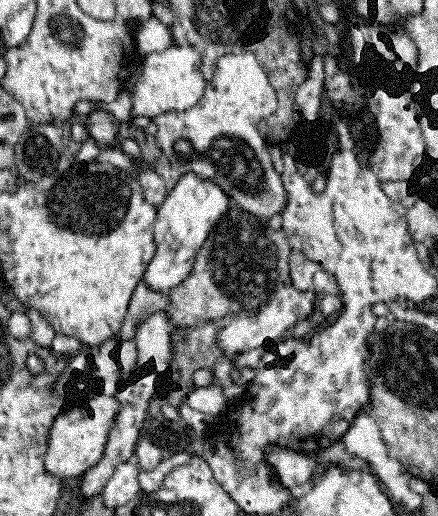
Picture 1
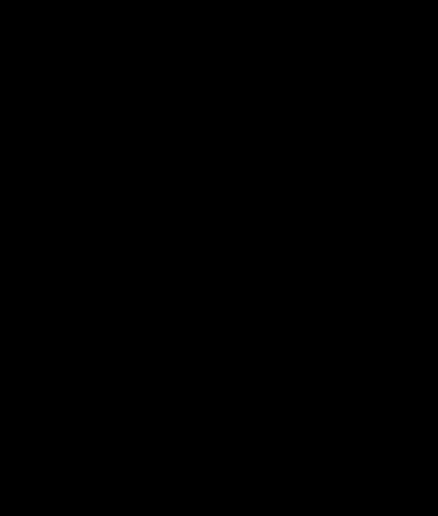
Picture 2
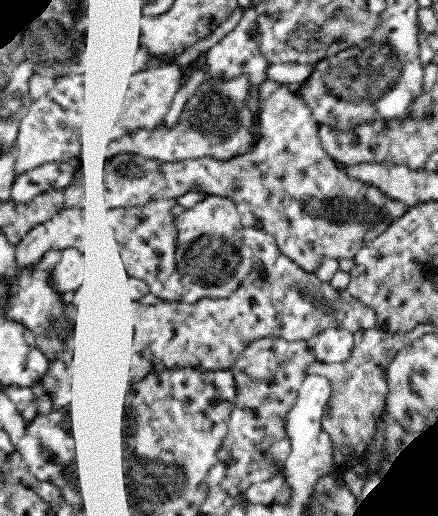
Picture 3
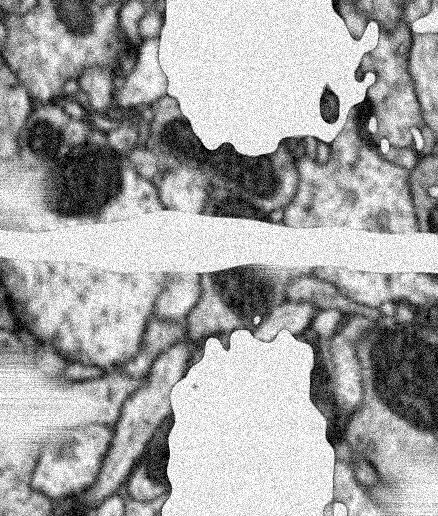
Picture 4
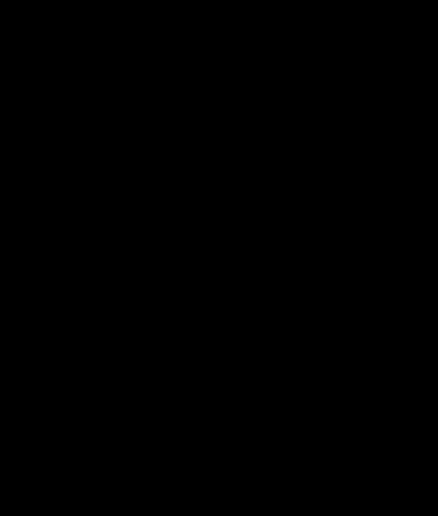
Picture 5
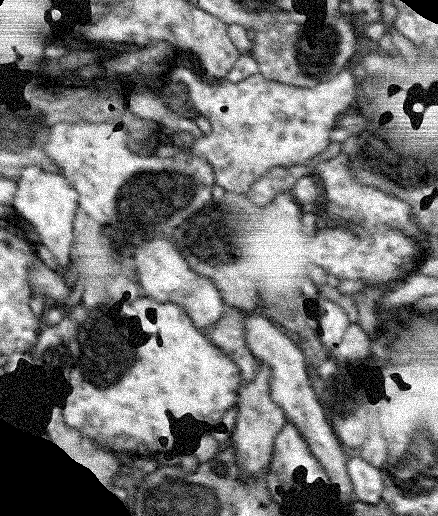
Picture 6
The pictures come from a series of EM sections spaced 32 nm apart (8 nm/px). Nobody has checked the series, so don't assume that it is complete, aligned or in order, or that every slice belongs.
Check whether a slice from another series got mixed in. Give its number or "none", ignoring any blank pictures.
3

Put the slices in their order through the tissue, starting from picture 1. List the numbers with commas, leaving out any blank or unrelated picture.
1, 6, 4

